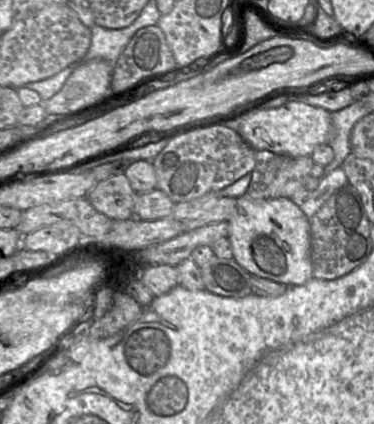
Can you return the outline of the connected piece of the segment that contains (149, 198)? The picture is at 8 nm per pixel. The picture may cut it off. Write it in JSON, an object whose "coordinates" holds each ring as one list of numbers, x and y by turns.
{"coordinates":[[161,190,137,194,134,204,134,217,143,221,155,221,172,217,175,203]]}

